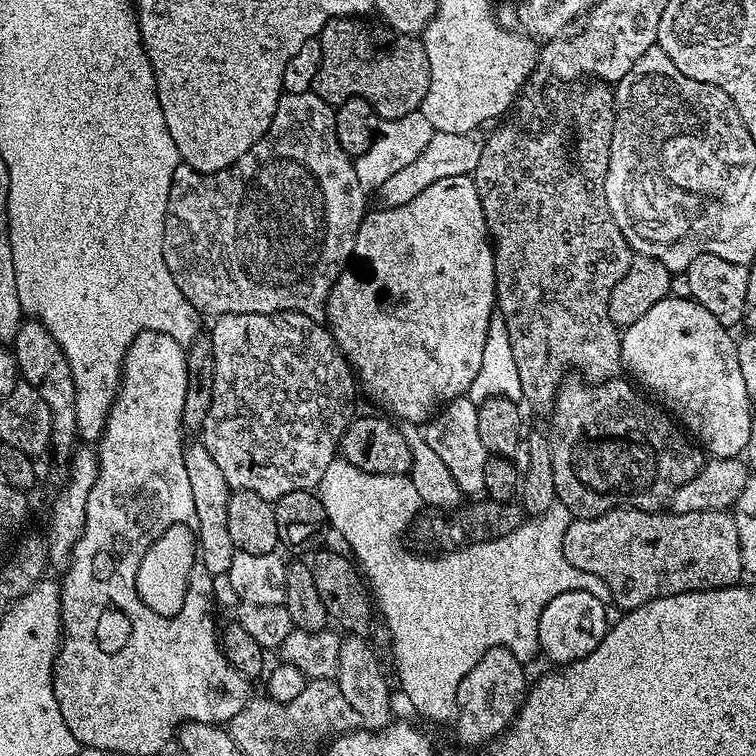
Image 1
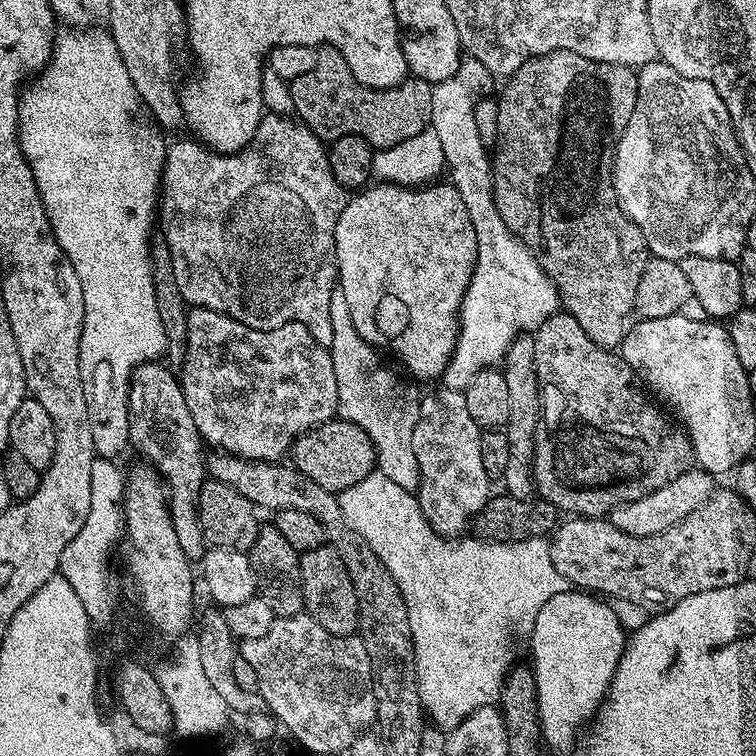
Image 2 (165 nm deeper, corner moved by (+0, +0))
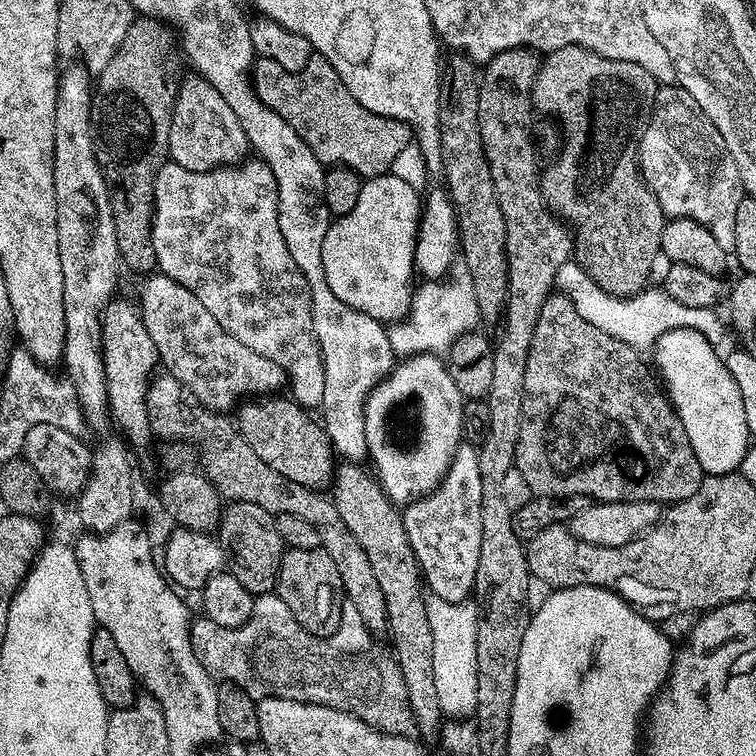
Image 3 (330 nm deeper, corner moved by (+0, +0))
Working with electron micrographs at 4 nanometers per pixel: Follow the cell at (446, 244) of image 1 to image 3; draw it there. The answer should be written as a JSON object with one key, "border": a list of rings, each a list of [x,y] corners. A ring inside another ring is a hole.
{"border":[[[385,174],[365,179],[360,185],[354,210],[329,223],[326,239],[322,242],[322,270],[326,270],[330,290],[334,290],[335,296],[342,298],[346,306],[381,322],[395,322],[408,315],[414,291],[412,276],[421,211],[422,196],[418,189],[410,186],[410,182],[402,182],[402,178]]]}

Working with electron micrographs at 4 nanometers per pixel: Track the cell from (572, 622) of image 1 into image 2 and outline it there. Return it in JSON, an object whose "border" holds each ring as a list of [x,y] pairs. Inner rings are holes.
{"border":[[[569,590],[562,594],[554,594],[554,598],[550,598],[550,602],[546,602],[546,606],[542,606],[536,610],[536,620],[532,623],[530,635],[532,635],[532,660],[530,659],[530,667],[536,679],[536,705],[538,706],[538,718],[540,719],[540,731],[543,743],[547,747],[549,744],[552,748],[569,747],[568,749],[571,749],[578,740],[578,732],[576,736],[576,724],[581,724],[581,726],[587,725],[592,717],[596,715],[596,712],[600,708],[600,703],[604,701],[604,695],[607,694],[610,682],[614,678],[614,670],[624,653],[626,633],[623,626],[618,622],[618,614],[614,614],[611,603],[605,602],[599,595],[589,594],[584,590]]]}

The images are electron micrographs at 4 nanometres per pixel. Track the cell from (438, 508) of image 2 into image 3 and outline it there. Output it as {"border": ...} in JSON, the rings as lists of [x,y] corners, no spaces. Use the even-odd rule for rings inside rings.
{"border":[[[461,443],[440,487],[427,496],[413,499],[402,512],[406,534],[420,563],[420,575],[427,589],[435,599],[455,604],[463,604],[473,595],[478,574],[478,554],[482,554],[482,474],[478,474],[476,453],[477,449],[471,443]]]}

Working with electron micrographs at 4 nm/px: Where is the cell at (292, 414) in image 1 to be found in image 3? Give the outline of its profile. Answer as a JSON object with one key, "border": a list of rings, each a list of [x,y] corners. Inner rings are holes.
{"border":[[[152,274],[145,280],[148,281],[140,288],[139,303],[159,363],[163,371],[178,378],[178,382],[182,382],[200,404],[228,414],[237,407],[241,398],[263,398],[279,393],[280,387],[285,387],[282,366],[256,354],[246,346],[246,342],[238,342],[234,334],[222,330],[214,314],[210,314],[210,310],[206,310],[190,290],[186,290],[186,286],[163,274]]]}

